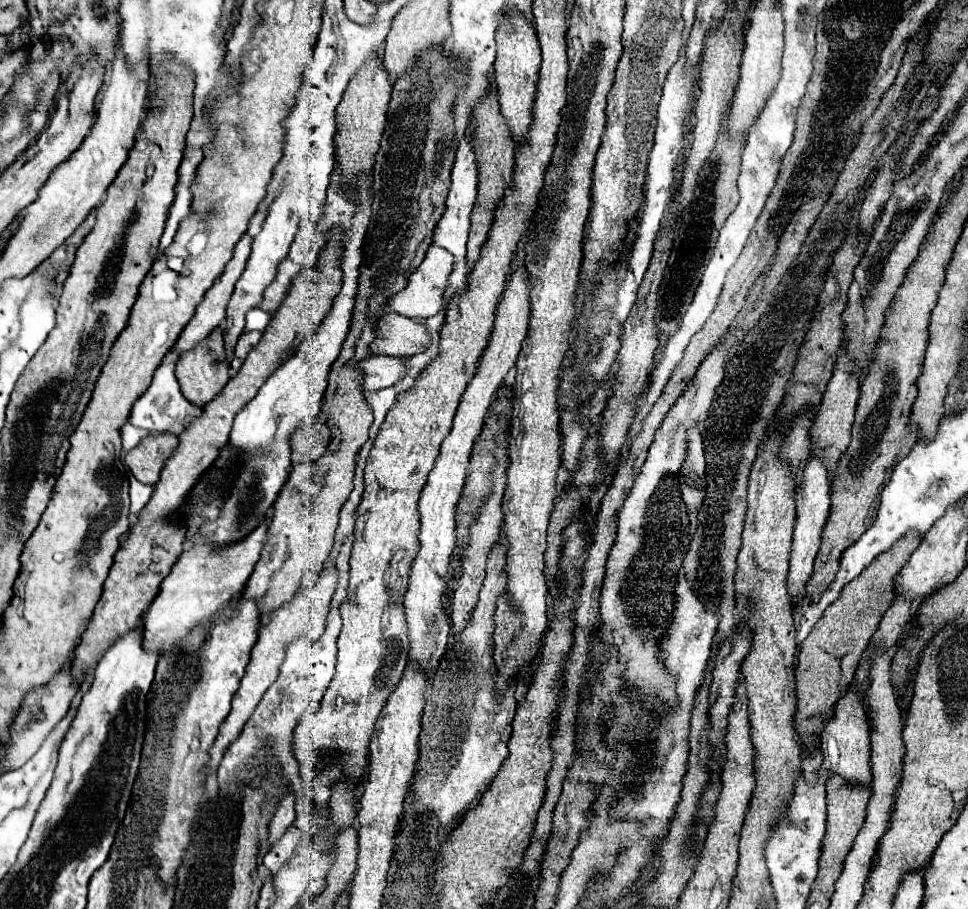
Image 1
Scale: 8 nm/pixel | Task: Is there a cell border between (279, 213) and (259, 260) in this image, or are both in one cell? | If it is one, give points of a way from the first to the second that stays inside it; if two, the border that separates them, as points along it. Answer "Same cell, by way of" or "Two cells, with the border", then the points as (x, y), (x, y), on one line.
Same cell, by way of (270, 237)

